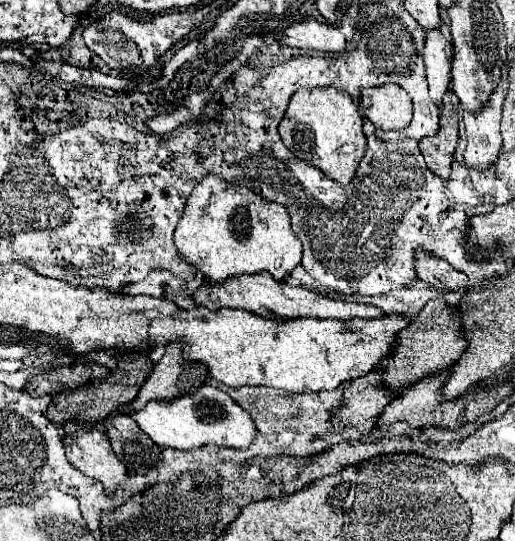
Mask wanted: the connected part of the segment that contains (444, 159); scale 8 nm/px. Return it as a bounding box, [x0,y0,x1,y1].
[420,92,458,180]

